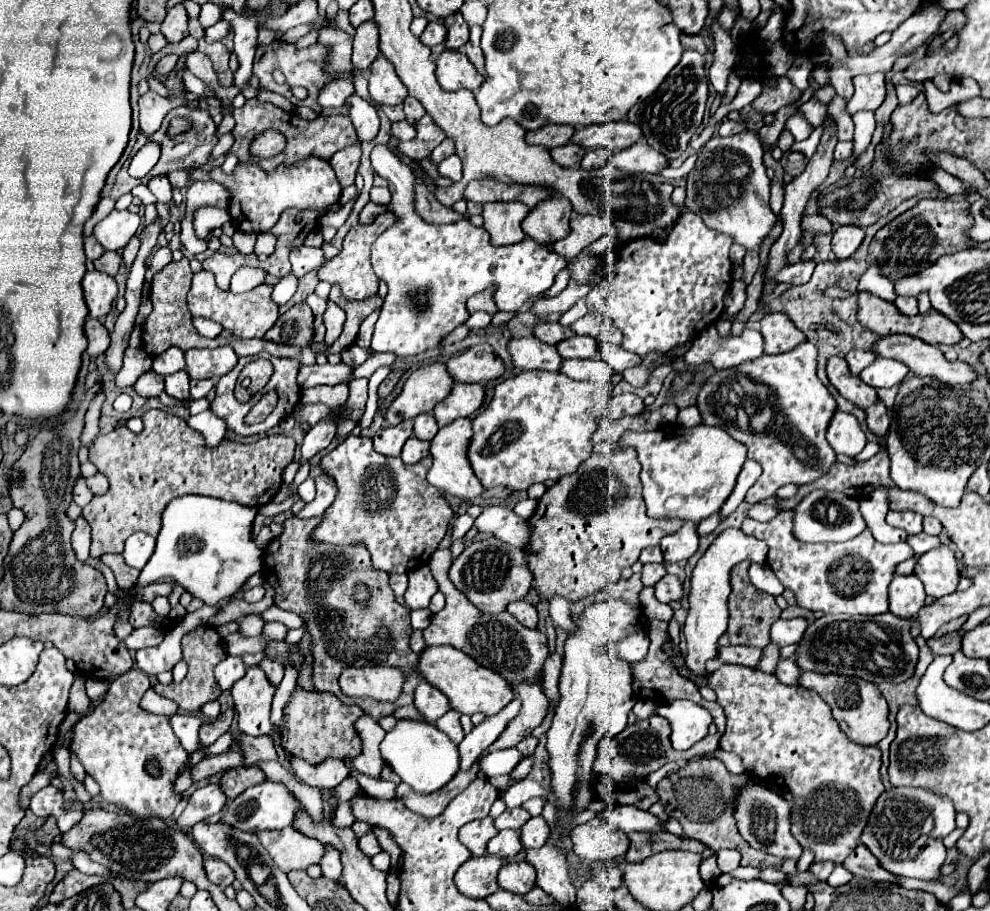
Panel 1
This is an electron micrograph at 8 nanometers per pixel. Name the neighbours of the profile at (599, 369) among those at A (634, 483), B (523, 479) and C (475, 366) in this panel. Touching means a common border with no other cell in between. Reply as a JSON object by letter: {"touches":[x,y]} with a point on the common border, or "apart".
{"A":"apart","B":{"touches":[576,380]},"C":"apart"}

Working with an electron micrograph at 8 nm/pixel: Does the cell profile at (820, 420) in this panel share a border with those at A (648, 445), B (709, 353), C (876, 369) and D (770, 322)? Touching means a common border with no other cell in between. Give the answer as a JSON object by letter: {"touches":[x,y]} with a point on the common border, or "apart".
{"A":{"touches":[729,435]},"B":{"touches":[742,363]},"C":"apart","D":{"touches":[786,351]}}

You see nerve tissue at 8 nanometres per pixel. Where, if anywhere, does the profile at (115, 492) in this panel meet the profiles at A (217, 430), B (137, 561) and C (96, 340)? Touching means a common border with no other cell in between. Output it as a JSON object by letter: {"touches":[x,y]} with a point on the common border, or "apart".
{"A":{"touches":[203,436]},"B":{"touches":[136,532]},"C":"apart"}

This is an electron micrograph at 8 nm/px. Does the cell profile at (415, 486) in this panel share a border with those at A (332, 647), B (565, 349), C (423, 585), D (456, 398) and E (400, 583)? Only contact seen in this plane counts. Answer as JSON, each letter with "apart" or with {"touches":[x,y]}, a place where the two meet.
{"A":{"touches":[347,545]},"B":"apart","C":{"touches":[417,568]},"D":"apart","E":{"touches":[398,573]}}

